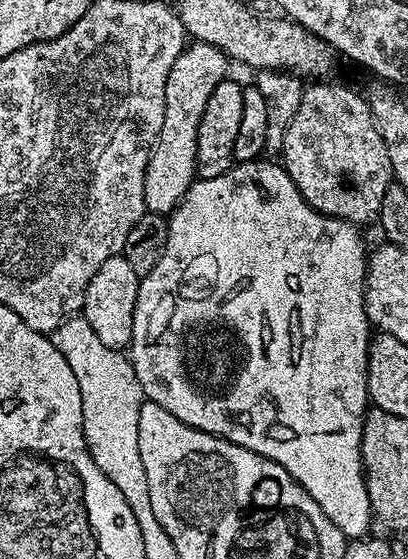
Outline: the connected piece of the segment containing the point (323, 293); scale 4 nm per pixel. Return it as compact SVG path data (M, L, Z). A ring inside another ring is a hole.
M260 157L248 163L235 163L225 173L221 173L221 177L196 178L195 182L191 184L191 188L185 193L185 197L175 206L174 211L171 212L167 219L167 240L157 265L153 265L153 269L149 269L149 273L140 278L139 288L137 289L137 305L133 309L133 337L131 338L131 346L129 348L129 358L133 369L137 373L137 381L141 381L143 394L150 402L161 405L161 409L169 409L169 413L173 413L173 417L177 417L185 425L196 427L210 435L227 439L231 443L241 445L269 461L280 463L303 486L305 493L309 493L309 497L313 497L313 501L317 501L317 505L323 510L325 517L329 517L329 521L333 521L333 525L337 525L337 529L341 529L341 533L351 541L366 536L368 534L367 526L373 523L371 506L369 505L369 493L363 480L363 458L361 457L363 419L367 416L369 410L369 400L367 398L367 354L371 348L373 328L371 322L367 320L365 301L363 300L363 282L367 276L367 256L369 251L368 248L363 248L363 235L359 231L362 230L354 223L347 223L344 219L334 219L328 215L322 215L319 211L311 208L301 197L297 185L293 185L293 181L289 177L287 170L283 168L282 162L272 161L267 157Z

